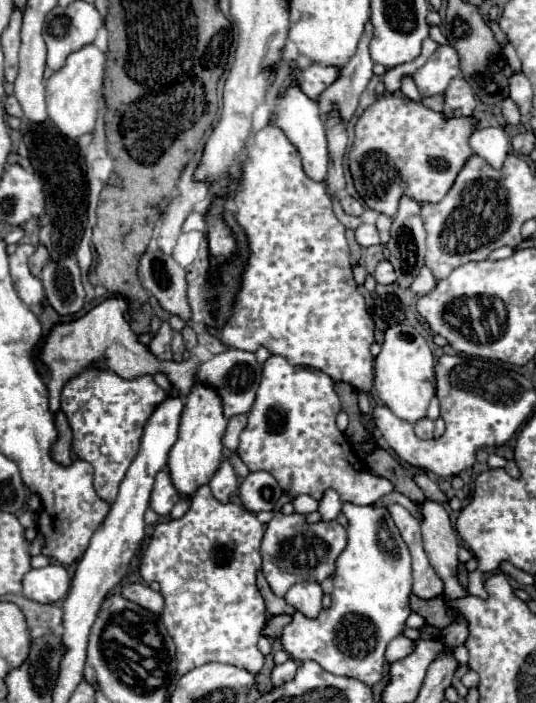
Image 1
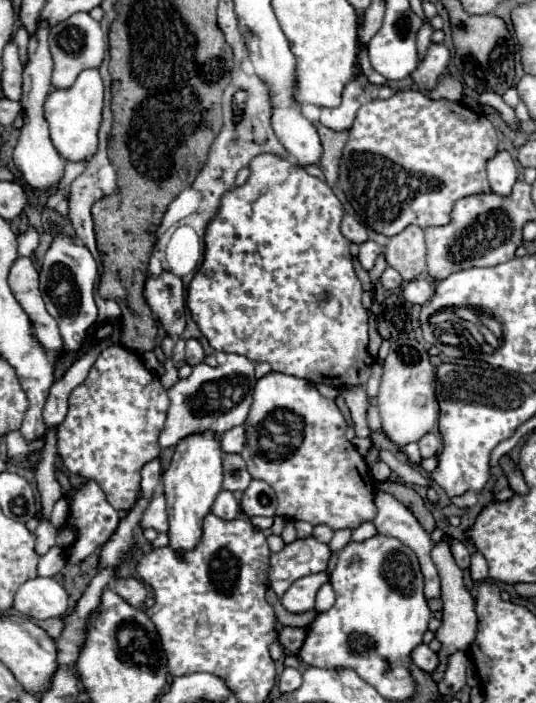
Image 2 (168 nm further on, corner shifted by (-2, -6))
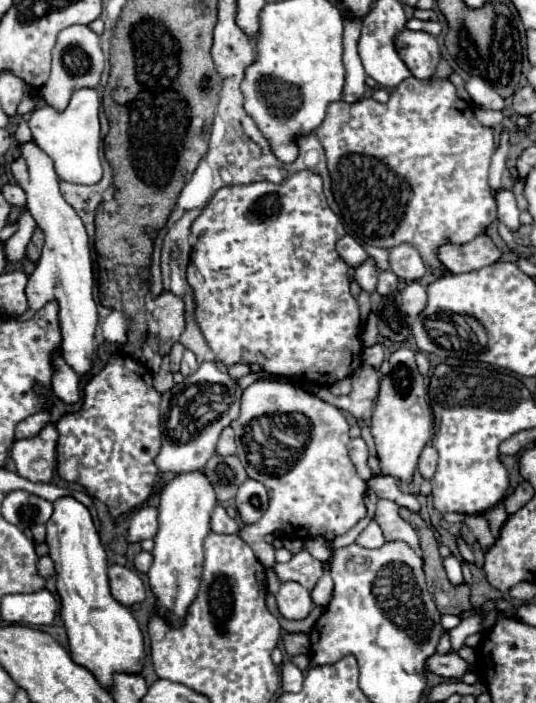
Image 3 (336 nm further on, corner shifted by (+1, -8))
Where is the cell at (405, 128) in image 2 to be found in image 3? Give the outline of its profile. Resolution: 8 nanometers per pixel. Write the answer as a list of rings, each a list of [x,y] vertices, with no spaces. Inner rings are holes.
[[[414,77],[404,79],[392,93],[390,93],[390,101],[388,103],[378,103],[374,99],[360,99],[354,105],[348,105],[344,101],[332,103],[328,107],[326,119],[322,121],[322,125],[316,131],[320,143],[326,149],[326,161],[328,161],[328,171],[332,177],[332,189],[334,189],[334,199],[342,211],[342,219],[344,223],[354,231],[354,235],[358,239],[362,239],[364,243],[376,245],[376,247],[384,247],[390,249],[402,241],[414,243],[414,247],[418,247],[418,251],[422,251],[422,259],[426,265],[432,267],[442,267],[436,259],[436,249],[438,245],[442,245],[444,241],[452,241],[452,243],[466,243],[470,239],[474,239],[476,235],[480,235],[490,223],[496,221],[496,201],[492,197],[492,189],[488,185],[488,167],[490,167],[490,157],[496,149],[496,141],[494,141],[494,133],[490,127],[484,127],[482,123],[478,123],[478,119],[474,117],[474,111],[470,107],[470,103],[462,101],[460,97],[456,97],[456,87],[448,81],[448,79],[428,79],[428,81],[420,81]]]

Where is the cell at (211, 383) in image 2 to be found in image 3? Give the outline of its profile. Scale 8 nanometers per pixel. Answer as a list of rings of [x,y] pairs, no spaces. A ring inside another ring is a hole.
[[[202,363],[196,373],[186,377],[180,387],[172,387],[162,395],[160,403],[160,427],[162,427],[162,449],[156,455],[160,471],[186,473],[206,465],[216,453],[216,443],[224,427],[228,427],[240,415],[242,387],[226,371],[216,369],[214,363]]]

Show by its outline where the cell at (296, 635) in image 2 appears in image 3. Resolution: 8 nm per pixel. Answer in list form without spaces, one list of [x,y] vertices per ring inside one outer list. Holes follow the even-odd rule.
[[[284,633],[282,643],[290,657],[294,657],[298,653],[304,653],[304,655],[310,653],[310,639],[306,633]]]

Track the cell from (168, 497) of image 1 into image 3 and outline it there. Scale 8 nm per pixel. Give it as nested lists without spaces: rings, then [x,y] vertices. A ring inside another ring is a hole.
[[[140,507],[128,527],[128,541],[136,543],[142,539],[152,539],[158,533],[158,509],[156,507]]]

